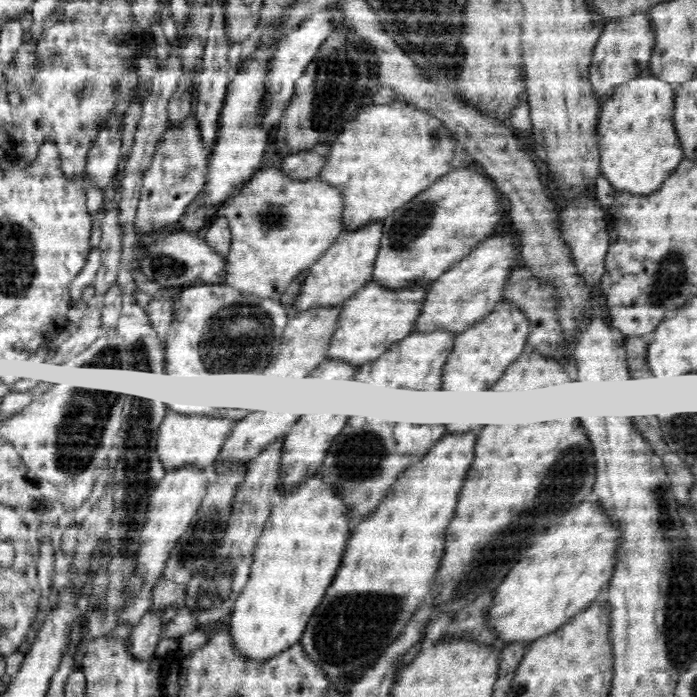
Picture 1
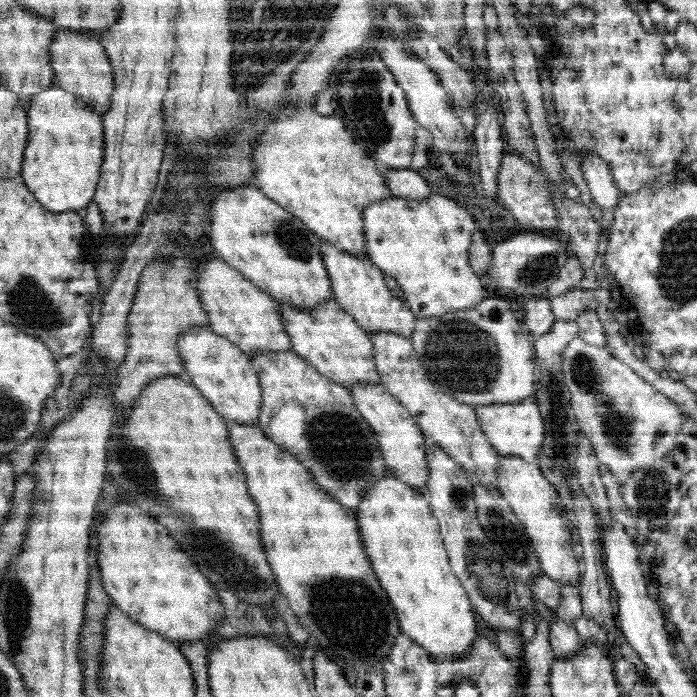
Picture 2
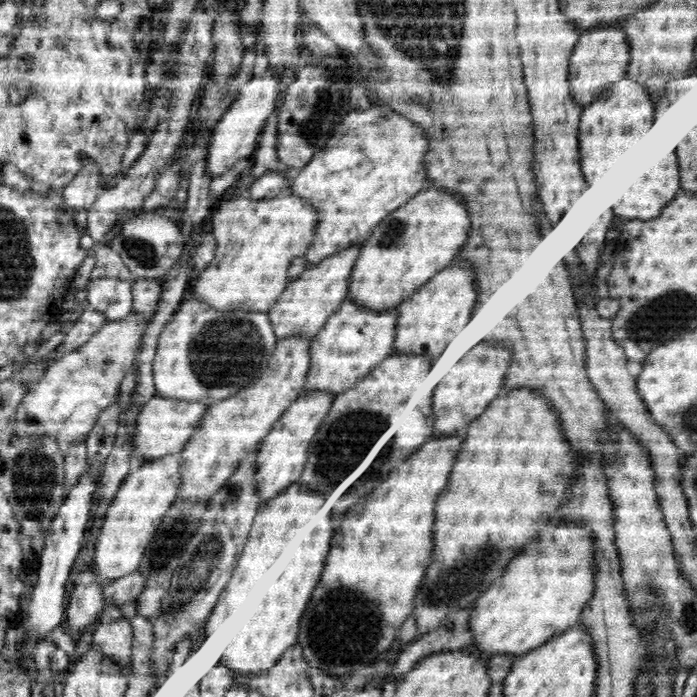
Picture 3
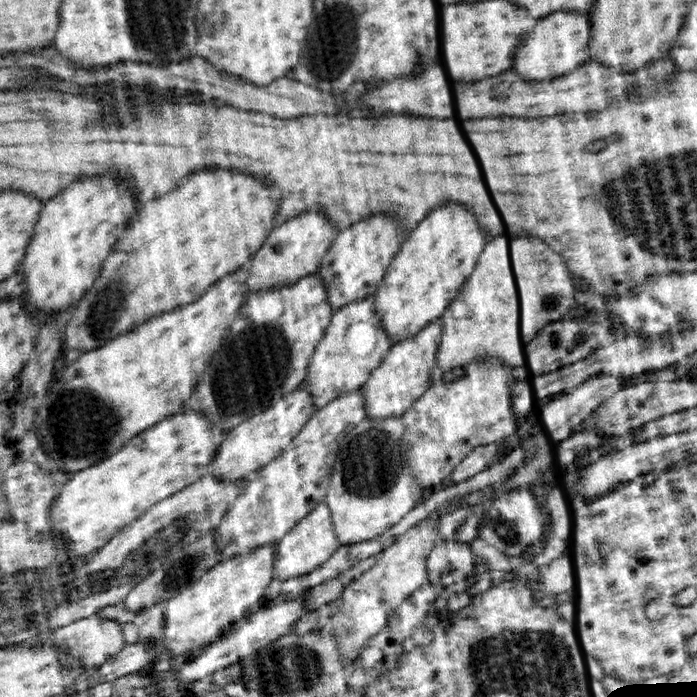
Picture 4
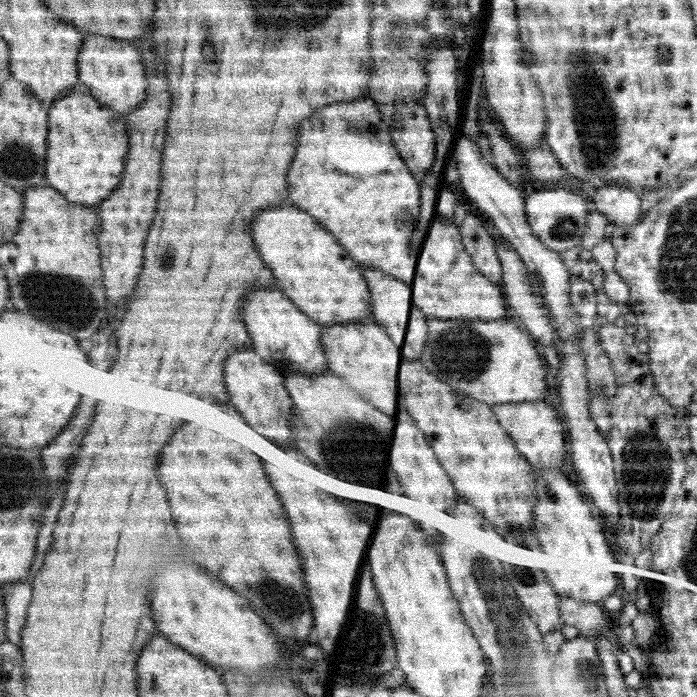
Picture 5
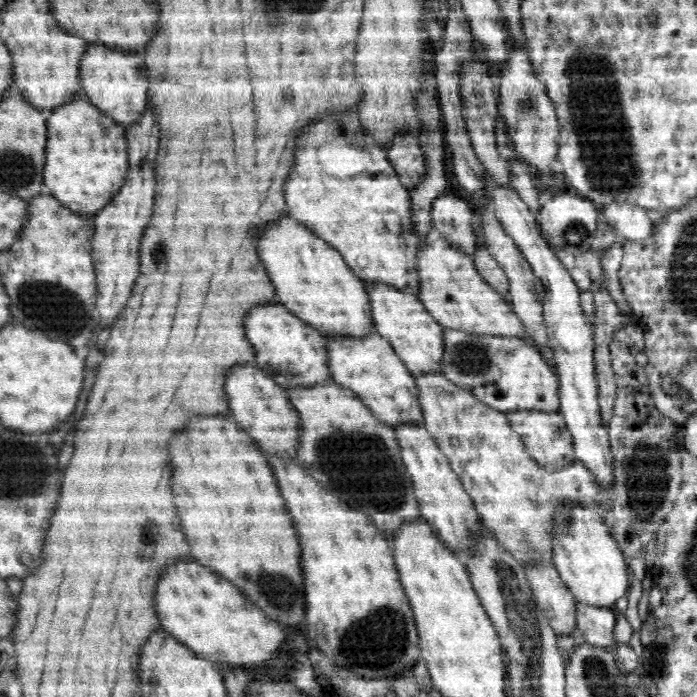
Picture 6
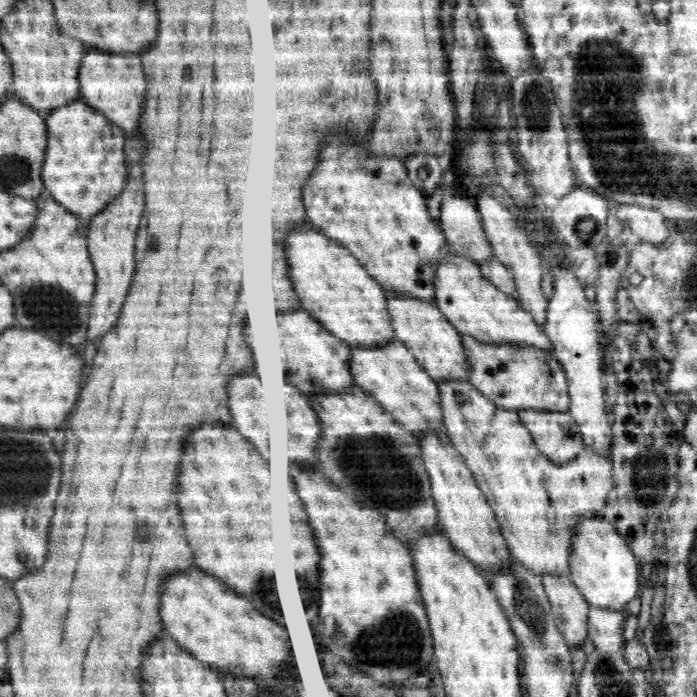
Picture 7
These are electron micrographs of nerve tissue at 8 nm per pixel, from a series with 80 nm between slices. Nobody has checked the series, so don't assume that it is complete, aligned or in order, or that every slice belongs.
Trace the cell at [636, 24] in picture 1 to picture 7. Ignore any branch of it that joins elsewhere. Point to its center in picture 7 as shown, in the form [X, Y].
[116, 86]

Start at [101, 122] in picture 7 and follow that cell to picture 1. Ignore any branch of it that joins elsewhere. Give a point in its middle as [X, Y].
[638, 150]

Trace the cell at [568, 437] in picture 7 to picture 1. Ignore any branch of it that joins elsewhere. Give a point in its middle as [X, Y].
[194, 441]

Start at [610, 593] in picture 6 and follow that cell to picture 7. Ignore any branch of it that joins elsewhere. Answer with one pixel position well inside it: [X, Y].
[601, 563]

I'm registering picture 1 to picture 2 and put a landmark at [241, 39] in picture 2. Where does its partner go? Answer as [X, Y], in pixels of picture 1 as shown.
[455, 30]

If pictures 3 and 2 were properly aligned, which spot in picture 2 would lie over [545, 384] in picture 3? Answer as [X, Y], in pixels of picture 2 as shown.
[156, 379]

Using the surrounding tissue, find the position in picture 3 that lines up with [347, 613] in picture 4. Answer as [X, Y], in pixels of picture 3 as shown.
[79, 404]

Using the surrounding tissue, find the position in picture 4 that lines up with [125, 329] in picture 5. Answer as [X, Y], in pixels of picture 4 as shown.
[319, 117]

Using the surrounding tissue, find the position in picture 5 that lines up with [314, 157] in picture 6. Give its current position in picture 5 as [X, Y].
[325, 151]

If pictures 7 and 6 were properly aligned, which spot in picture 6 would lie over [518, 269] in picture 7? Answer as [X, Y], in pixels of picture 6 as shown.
[513, 270]

